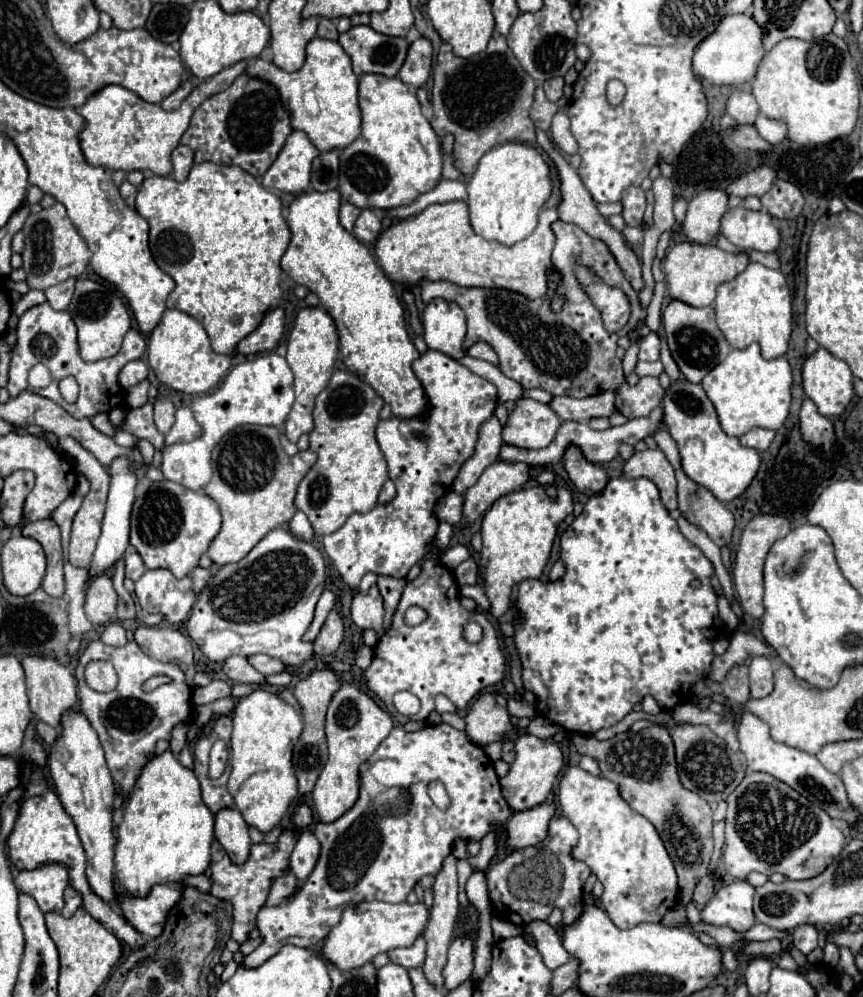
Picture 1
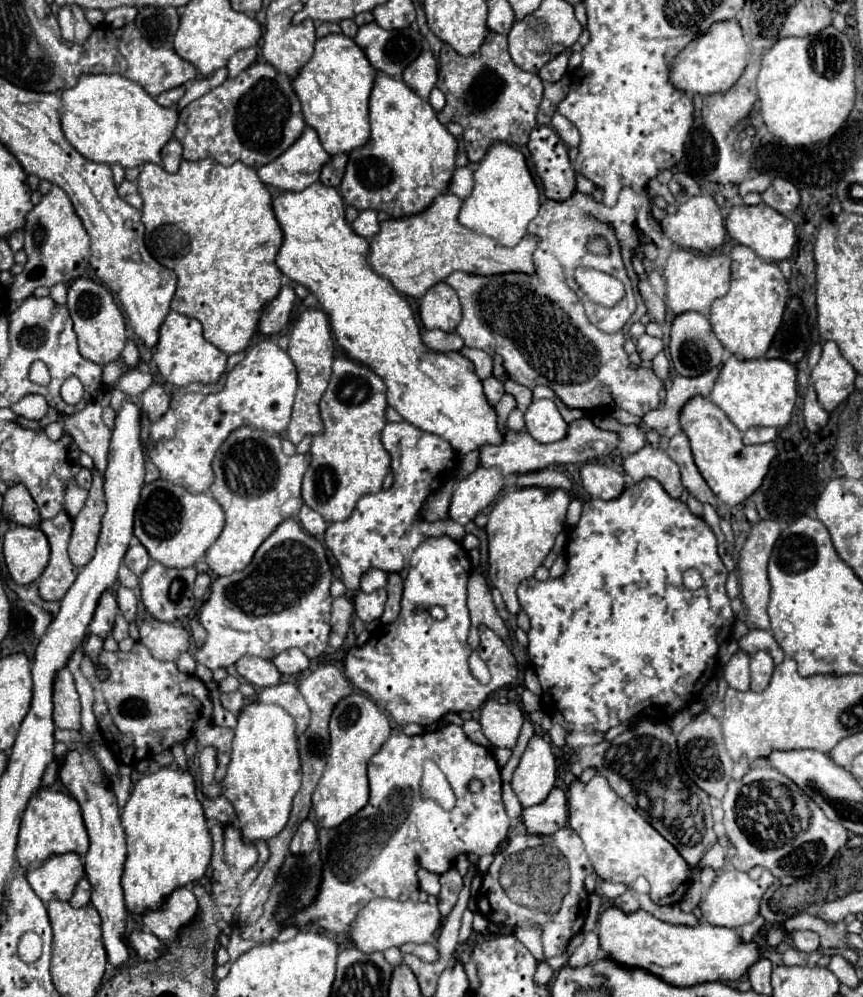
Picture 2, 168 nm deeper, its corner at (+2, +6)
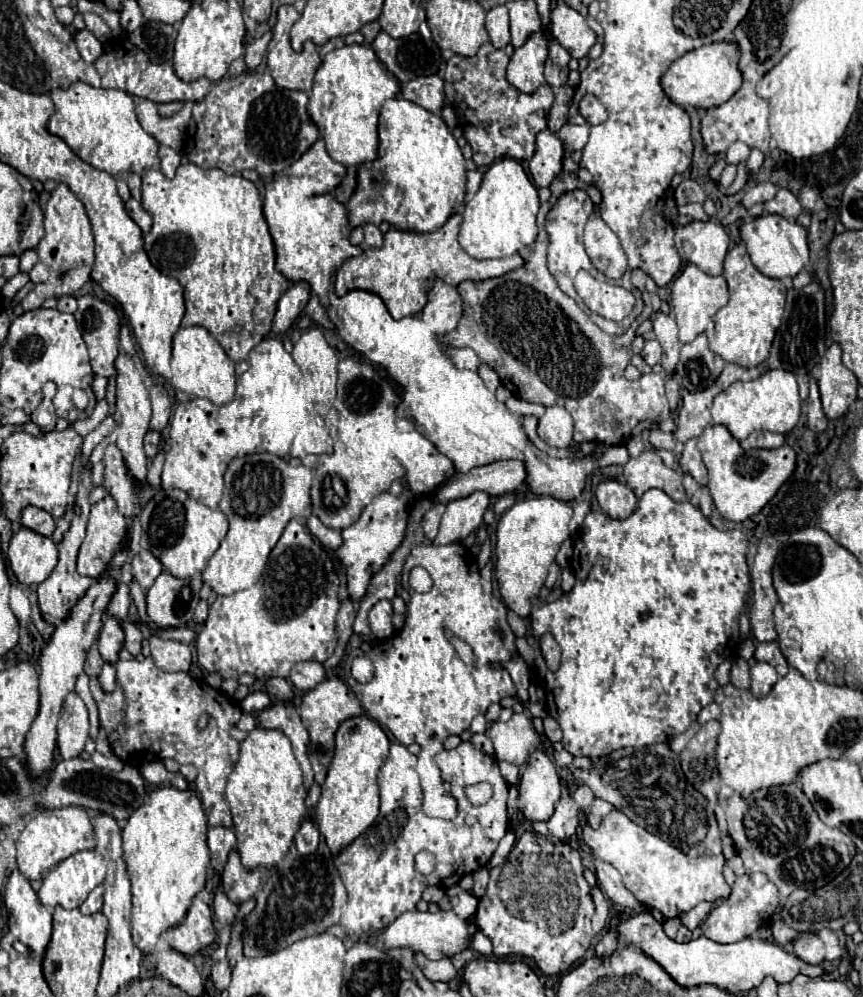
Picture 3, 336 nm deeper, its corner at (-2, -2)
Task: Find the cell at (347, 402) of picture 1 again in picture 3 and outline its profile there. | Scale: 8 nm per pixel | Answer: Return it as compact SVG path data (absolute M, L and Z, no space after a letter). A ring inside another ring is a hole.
M351 357L339 363L337 399L333 403L339 413L337 443L331 455L319 455L311 487L313 515L317 515L325 527L341 531L353 525L373 497L389 491L389 485L405 475L403 465L389 447L397 433L395 409L399 401L395 387L371 363Z

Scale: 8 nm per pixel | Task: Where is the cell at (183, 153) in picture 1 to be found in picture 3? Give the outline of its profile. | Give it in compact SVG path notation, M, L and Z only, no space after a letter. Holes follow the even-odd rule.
M161 145L161 147L159 147L159 159L161 159L161 171L165 173L165 177L173 179L173 177L175 177L175 171L177 171L177 167L179 167L179 163L181 163L179 151Z

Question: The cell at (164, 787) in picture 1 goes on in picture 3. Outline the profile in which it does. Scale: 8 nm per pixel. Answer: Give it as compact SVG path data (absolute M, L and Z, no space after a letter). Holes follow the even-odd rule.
M157 787L127 819L123 829L123 859L133 893L131 933L143 953L155 947L163 931L183 921L193 897L205 889L210 865L207 829L209 823L201 799L191 789Z

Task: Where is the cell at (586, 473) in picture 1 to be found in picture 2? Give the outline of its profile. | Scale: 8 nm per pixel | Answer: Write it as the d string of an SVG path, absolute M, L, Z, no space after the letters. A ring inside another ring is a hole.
M587 463L581 473L581 483L583 489L599 499L611 501L615 499L623 487L625 487L625 477L623 473L619 473L617 469L609 467L609 465L601 465L601 463Z

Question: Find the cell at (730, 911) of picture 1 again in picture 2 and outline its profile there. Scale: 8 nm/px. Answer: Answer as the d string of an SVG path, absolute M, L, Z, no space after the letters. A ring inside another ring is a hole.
M727 869L727 871L719 871L713 885L709 887L709 891L705 893L703 901L701 901L701 911L703 911L703 921L711 923L711 925L721 925L721 927L741 927L745 923L751 923L757 913L759 913L759 901L765 893L765 889L775 881L775 877L765 871L761 879L751 879L747 873L737 871L737 869Z

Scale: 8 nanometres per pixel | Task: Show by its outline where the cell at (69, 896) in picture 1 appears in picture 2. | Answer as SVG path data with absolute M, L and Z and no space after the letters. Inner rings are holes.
M83 877L83 879L77 883L75 895L73 895L73 899L71 899L69 903L71 903L73 907L83 907L83 905L89 903L89 899L91 899L91 885L89 885L89 881Z

